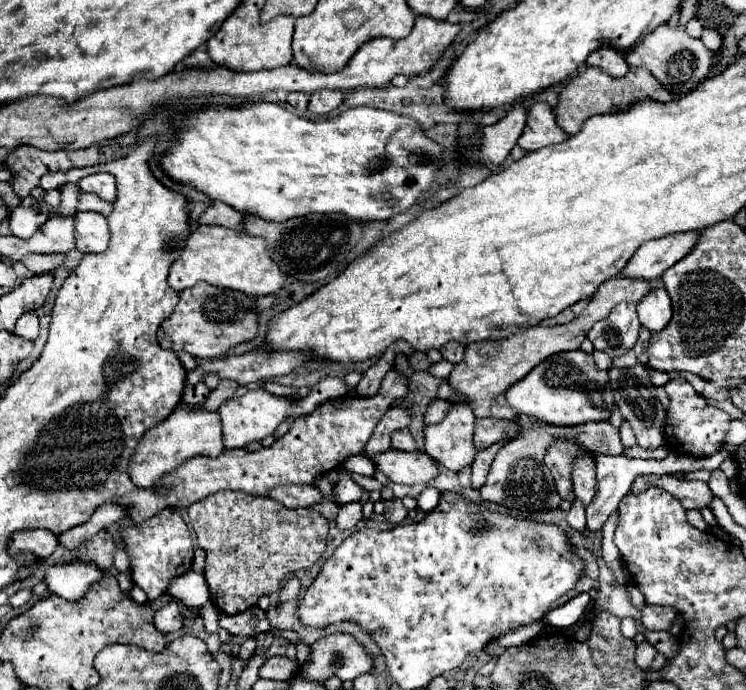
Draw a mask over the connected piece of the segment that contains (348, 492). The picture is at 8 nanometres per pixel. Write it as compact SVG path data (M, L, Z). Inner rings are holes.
M346 471L338 475L336 483L332 485L332 493L336 497L338 505L344 503L352 503L352 501L360 501L362 497L362 487L352 479L352 475L348 475Z

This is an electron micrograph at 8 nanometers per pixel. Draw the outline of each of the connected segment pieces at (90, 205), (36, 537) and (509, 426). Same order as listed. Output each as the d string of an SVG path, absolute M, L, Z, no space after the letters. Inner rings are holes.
M92 193L80 195L80 201L78 201L78 211L96 211L96 213L102 213L104 217L112 213L112 207L114 207L112 203L106 203L104 199L98 199Z
M46 529L18 531L10 537L10 553L12 555L32 553L32 555L44 559L44 557L54 553L56 545L58 545L58 537L52 531L46 531Z
M476 419L476 423L474 423L474 443L478 449L486 449L504 437L514 439L516 433L518 433L518 427L514 421Z

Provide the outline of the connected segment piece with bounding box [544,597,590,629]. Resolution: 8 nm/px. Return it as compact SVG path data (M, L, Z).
M574 597L574 599L570 599L568 603L564 603L562 607L556 607L556 609L552 609L546 617L544 617L544 623L548 625L548 627L554 627L554 629L564 629L564 627L570 627L570 625L574 625L580 617L582 617L582 613L586 611L586 607L588 607L588 601L590 599L578 599L578 597Z

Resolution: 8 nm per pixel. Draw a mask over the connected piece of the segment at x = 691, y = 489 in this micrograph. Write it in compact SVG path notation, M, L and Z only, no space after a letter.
M640 475L632 485L632 493L640 493L648 487L664 487L668 493L672 493L684 505L684 509L708 507L708 503L714 497L706 483L686 481L686 479L678 479L674 475Z

